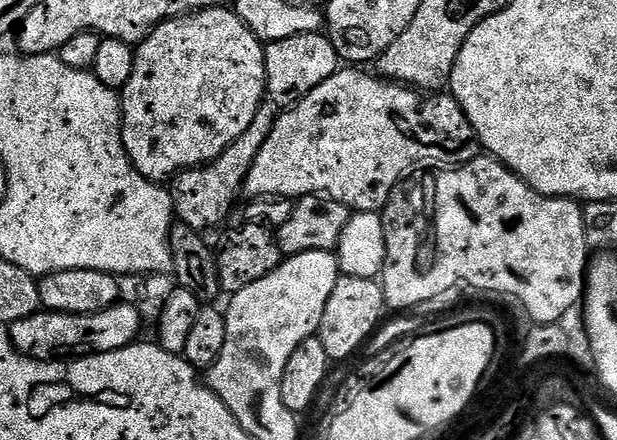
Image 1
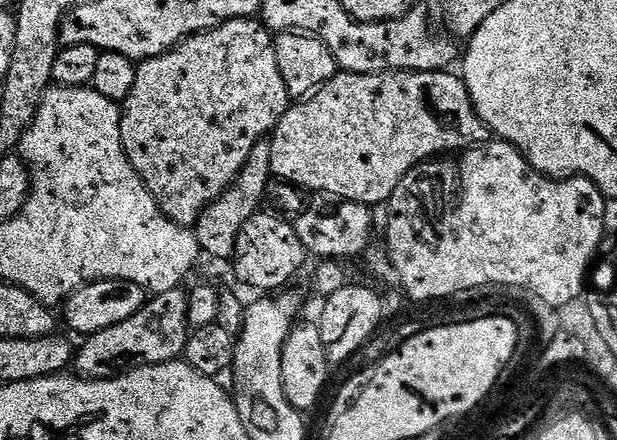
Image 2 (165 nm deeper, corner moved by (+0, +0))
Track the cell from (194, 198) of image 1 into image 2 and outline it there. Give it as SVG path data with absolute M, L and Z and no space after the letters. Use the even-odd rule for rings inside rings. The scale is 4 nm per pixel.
M271 139L260 140L258 146L254 146L254 150L250 152L246 166L237 174L234 183L209 208L204 209L203 214L194 225L201 253L205 257L213 256L216 260L228 262L235 256L238 236L242 234L242 228L246 226L246 222L250 222L250 218L254 218L257 212L261 211L262 205L265 203L266 190L274 179L270 160L271 149Z

